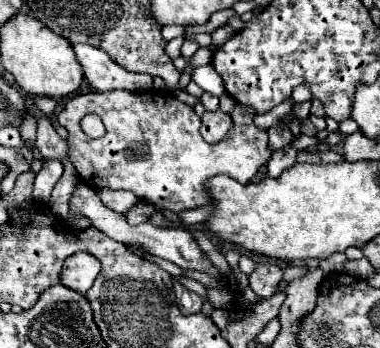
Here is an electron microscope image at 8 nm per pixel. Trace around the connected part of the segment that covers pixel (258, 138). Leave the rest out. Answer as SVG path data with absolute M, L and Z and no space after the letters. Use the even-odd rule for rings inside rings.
M89 92L73 96L59 112L57 122L69 132L71 162L79 172L81 182L95 190L129 190L137 198L155 204L161 210L183 212L211 202L205 182L217 174L237 178L249 184L261 164L267 164L271 150L267 146L267 132L253 124L253 110L235 104L231 112L233 130L229 138L219 144L207 144L199 132L201 122L195 110L167 92ZM85 114L101 116L105 124L103 138L89 138L83 134L79 120Z

